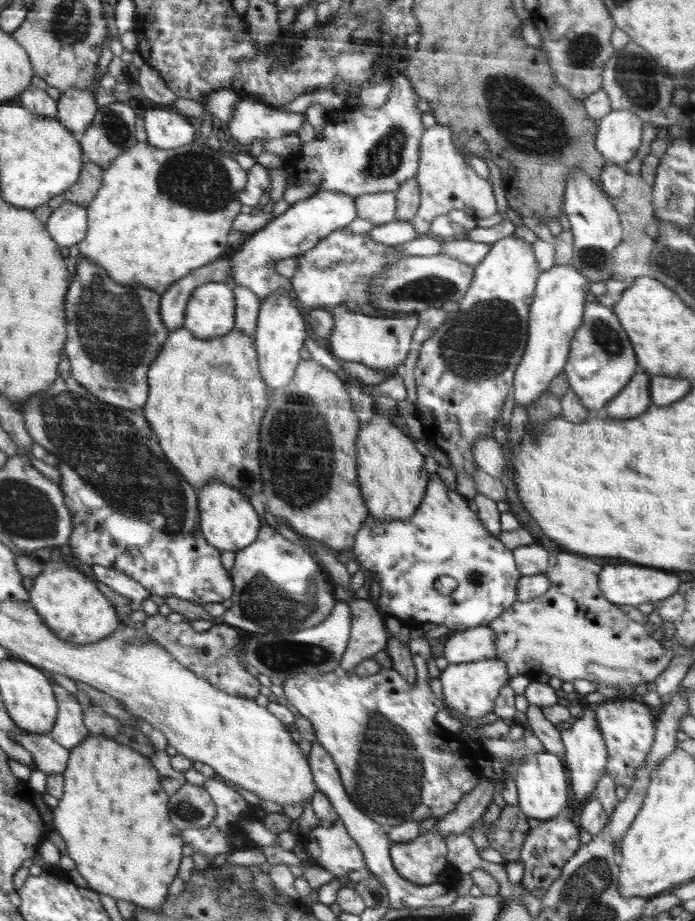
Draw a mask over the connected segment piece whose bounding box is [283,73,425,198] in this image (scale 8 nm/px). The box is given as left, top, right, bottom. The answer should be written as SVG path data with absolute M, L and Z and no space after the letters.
M403 73L391 78L392 88L389 97L380 108L362 107L352 112L343 106L340 110L328 112L322 133L316 134L311 142L301 143L298 152L290 155L283 168L287 186L309 182L317 188L317 192L331 190L357 198L365 194L397 192L407 180L416 176L420 168L421 138L424 136L425 125L420 120L420 112L416 110L416 100L420 98L417 91L413 89L412 82Z

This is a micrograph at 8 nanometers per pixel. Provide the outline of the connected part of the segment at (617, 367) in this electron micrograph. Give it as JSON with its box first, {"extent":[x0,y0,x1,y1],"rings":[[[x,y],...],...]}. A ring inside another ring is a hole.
{"extent":[563,298,636,411],"rings":[[[590,298],[585,306],[585,321],[571,342],[570,353],[566,360],[563,373],[567,377],[569,390],[571,390],[581,403],[589,410],[602,411],[608,402],[612,401],[630,383],[636,370],[636,356],[630,346],[629,336],[617,318],[612,307],[602,306],[595,299]],[[596,358],[598,366],[574,366],[578,360]],[[602,364],[608,366],[602,366]]]}

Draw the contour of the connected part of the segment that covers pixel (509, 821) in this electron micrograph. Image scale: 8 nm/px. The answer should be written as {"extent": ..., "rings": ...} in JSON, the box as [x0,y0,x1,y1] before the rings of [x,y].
{"extent":[483,805,530,863],"rings":[[[506,805],[502,812],[500,812],[499,818],[490,824],[490,829],[483,830],[485,836],[488,838],[490,848],[498,851],[504,858],[506,863],[513,861],[521,861],[522,846],[525,845],[525,840],[529,837],[530,826],[528,824],[528,817],[525,816],[521,808],[517,805]]]}

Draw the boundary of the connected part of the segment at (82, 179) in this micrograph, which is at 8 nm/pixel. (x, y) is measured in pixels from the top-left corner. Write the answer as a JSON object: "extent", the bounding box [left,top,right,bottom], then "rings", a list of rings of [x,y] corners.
{"extent":[64,161,104,207],"rings":[[[85,161],[76,184],[64,192],[66,202],[87,207],[97,196],[98,189],[101,188],[103,181],[104,171],[101,166],[94,162]]]}

